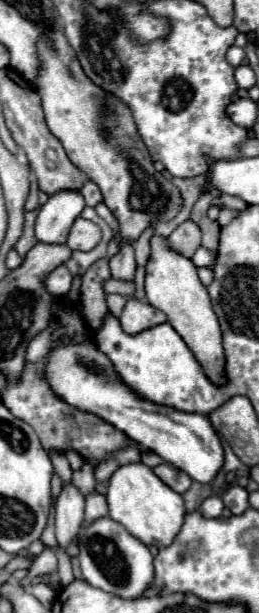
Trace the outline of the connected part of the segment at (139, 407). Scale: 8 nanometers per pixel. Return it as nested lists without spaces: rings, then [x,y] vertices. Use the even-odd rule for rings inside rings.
[[[73,343],[53,349],[47,359],[45,379],[61,399],[69,401],[69,405],[81,411],[97,413],[101,419],[109,421],[127,437],[137,441],[143,449],[151,449],[163,457],[163,461],[185,471],[199,483],[211,483],[223,467],[221,441],[205,415],[183,413],[137,397],[121,381],[121,377],[117,377],[111,361],[93,343]]]

